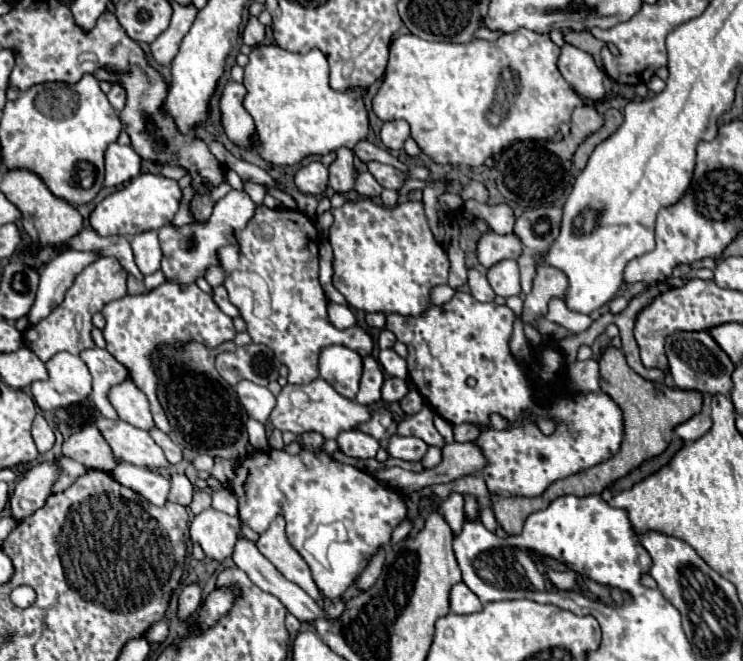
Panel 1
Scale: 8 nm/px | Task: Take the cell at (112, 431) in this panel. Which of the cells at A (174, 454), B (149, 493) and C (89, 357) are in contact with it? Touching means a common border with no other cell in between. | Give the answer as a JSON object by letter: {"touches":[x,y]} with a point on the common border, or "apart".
{"A":{"touches":[161,449]},"B":{"touches":[138,466]},"C":{"touches":[107,417]}}

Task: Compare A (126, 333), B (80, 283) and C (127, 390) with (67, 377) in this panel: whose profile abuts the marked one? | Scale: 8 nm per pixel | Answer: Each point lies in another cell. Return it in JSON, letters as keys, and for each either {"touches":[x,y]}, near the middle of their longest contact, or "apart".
{"A":"apart","B":{"touches":[60,352]},"C":"apart"}

